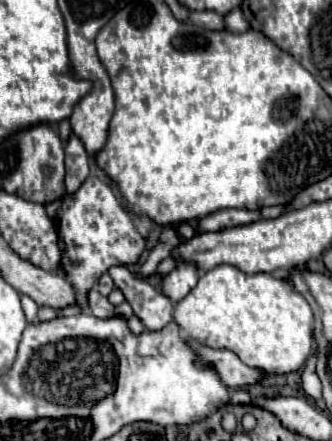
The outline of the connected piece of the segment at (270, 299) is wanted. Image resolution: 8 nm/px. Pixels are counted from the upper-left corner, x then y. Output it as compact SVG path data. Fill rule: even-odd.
M220 264L204 272L190 294L174 308L174 320L180 330L196 344L210 348L226 348L238 354L248 366L262 366L262 370L274 370L274 374L296 372L304 366L312 352L314 314L302 294L298 294L288 278L276 278L268 272L246 274L230 264Z

